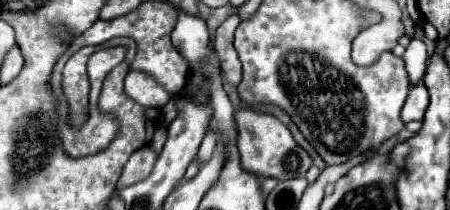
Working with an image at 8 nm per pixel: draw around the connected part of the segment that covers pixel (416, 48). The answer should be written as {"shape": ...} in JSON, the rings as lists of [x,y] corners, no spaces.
{"shape":[[[414,36],[402,58],[404,58],[404,64],[406,64],[406,72],[410,76],[410,82],[414,84],[414,80],[422,80],[424,70],[426,70],[426,62],[428,62],[426,44],[422,42],[422,38]]]}

